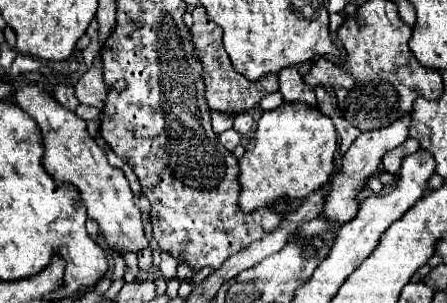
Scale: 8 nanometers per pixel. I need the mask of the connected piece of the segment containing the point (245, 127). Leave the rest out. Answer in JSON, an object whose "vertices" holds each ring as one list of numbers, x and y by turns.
{"vertices":[[237,114,233,128,235,128,237,132,241,132,241,134,251,132,251,130,253,130,253,118,251,118,251,114]]}

